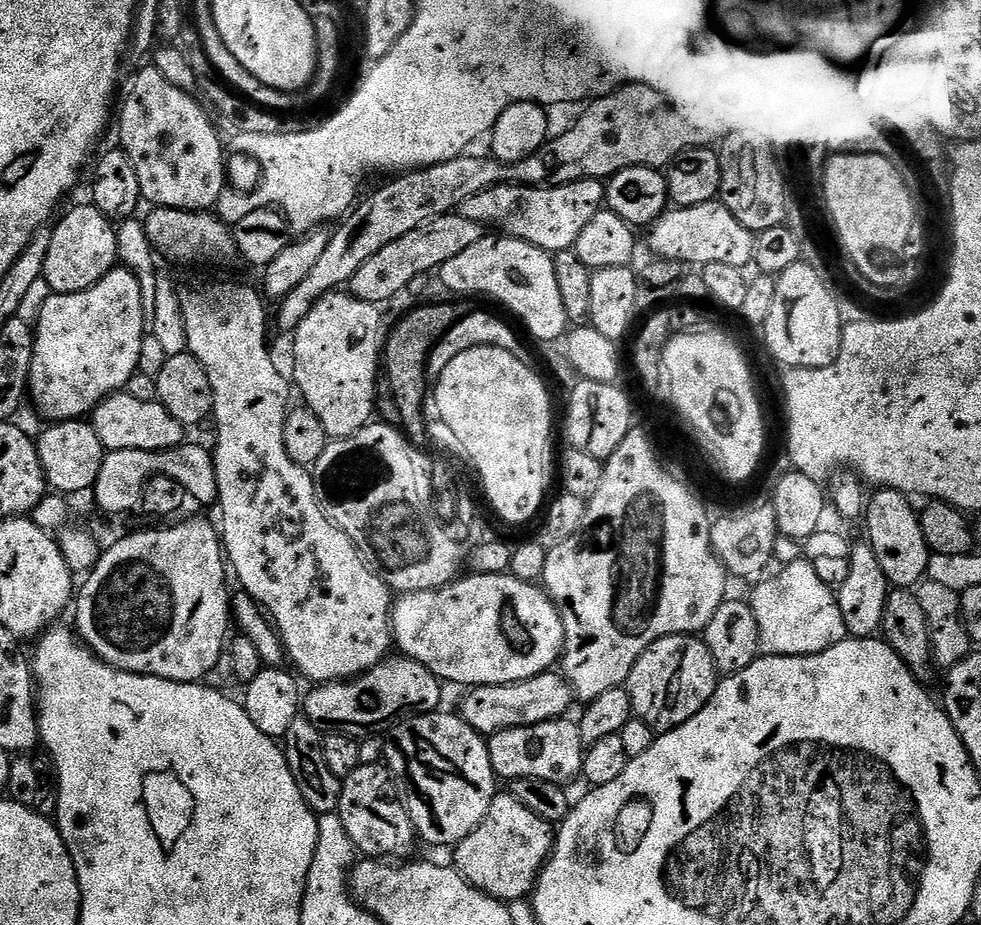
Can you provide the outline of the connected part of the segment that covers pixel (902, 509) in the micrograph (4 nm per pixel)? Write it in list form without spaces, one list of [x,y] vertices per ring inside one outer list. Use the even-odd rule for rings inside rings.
[[[879,489],[872,495],[862,516],[866,528],[865,541],[871,546],[878,566],[891,587],[902,590],[915,587],[926,576],[931,555],[921,532],[919,517],[915,510],[913,512],[909,499],[903,493],[892,489]]]

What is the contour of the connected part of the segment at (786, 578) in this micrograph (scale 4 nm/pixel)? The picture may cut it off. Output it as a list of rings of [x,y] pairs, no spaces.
[[[799,558],[788,564],[777,576],[769,575],[755,585],[756,588],[750,595],[752,613],[758,622],[760,635],[760,650],[766,656],[813,656],[848,636],[846,622],[842,622],[842,610],[838,610],[836,592],[831,587],[822,583],[812,566],[804,558]]]

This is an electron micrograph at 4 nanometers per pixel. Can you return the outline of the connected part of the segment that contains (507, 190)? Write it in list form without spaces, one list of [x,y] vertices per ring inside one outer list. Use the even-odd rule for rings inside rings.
[[[585,178],[572,184],[555,186],[497,186],[474,194],[461,202],[459,215],[475,224],[491,226],[505,236],[525,240],[543,252],[557,254],[573,247],[586,222],[602,208],[602,184],[599,179]]]

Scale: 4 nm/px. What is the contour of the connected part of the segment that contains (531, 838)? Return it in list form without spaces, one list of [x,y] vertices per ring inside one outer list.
[[[497,794],[486,810],[486,818],[468,837],[455,845],[454,867],[466,883],[495,900],[523,900],[533,891],[540,869],[548,863],[554,843],[553,825],[538,814],[530,814],[514,797]]]

